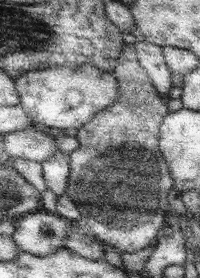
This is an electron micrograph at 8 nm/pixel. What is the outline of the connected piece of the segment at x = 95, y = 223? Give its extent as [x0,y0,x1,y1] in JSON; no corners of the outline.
[65,47,173,252]

